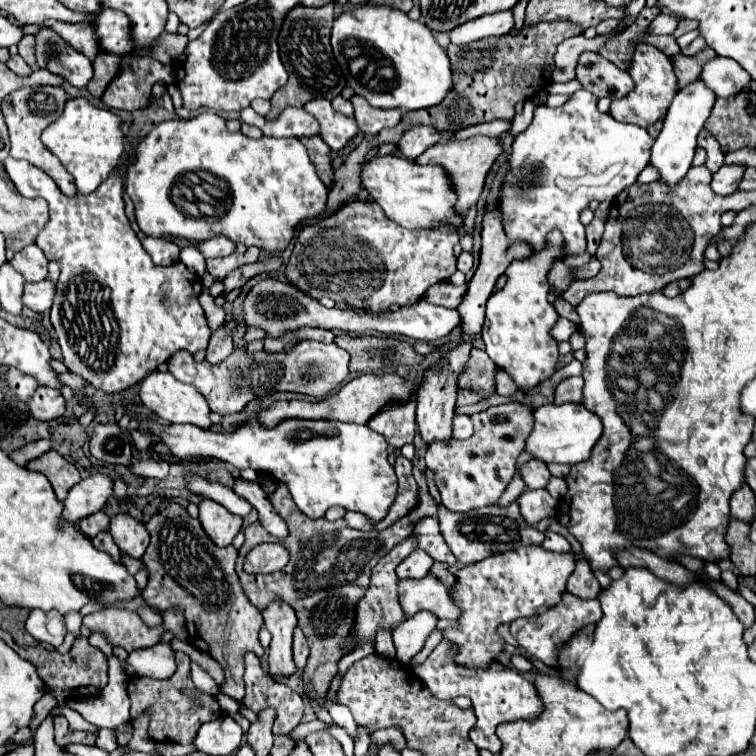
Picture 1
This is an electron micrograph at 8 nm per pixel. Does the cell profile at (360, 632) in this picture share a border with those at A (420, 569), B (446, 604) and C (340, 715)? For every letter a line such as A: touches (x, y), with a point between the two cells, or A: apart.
A: touches (402, 561)
B: touches (399, 600)
C: apart

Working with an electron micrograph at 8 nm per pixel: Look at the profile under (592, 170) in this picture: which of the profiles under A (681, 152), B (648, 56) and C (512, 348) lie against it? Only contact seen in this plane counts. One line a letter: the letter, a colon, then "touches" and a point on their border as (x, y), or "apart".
A: touches (650, 151)
B: touches (626, 122)
C: touches (547, 242)

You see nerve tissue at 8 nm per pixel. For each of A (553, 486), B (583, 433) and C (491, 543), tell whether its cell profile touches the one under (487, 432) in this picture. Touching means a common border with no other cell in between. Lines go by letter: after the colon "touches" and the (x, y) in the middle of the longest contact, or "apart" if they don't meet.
A: apart
B: touches (531, 429)
C: touches (443, 502)

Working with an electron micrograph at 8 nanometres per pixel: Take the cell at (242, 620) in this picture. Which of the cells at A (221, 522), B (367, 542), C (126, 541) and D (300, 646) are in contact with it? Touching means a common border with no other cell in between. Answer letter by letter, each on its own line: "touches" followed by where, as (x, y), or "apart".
A: touches (209, 535)
B: touches (241, 584)
C: touches (148, 541)
D: apart

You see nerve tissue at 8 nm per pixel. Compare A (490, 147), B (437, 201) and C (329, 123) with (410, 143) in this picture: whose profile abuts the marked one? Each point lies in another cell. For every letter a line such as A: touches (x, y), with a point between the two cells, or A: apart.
A: touches (427, 148)
B: touches (405, 156)
C: apart

